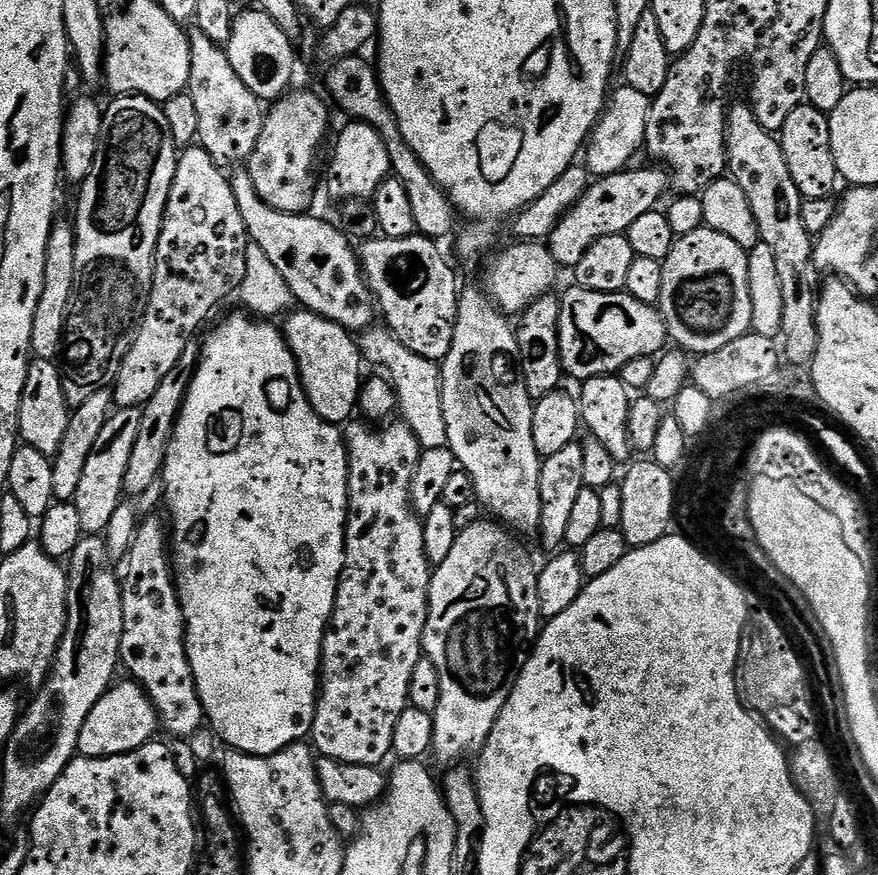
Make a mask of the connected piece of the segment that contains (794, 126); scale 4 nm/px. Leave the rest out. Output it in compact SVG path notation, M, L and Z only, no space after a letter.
M807 102L798 106L786 118L786 126L778 134L778 139L786 166L790 166L790 178L794 178L794 186L798 186L801 197L804 200L814 198L829 198L836 188L838 173L834 162L834 150L830 146L830 122L829 113L818 110L814 105Z

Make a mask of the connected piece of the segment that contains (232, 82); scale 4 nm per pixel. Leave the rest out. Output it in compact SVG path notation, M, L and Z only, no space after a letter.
M198 27L189 31L188 40L191 42L191 74L187 91L197 107L199 143L220 167L243 165L252 156L261 137L266 115L263 103L235 73L221 45L212 42Z

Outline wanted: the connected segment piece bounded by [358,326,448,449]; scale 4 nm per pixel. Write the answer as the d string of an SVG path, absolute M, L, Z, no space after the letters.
M373 326L359 333L358 343L361 357L372 364L377 364L381 368L383 375L387 377L393 388L396 389L396 399L398 401L398 412L401 412L403 423L414 430L418 438L421 449L442 448L448 443L446 438L446 414L442 414L442 378L440 377L440 364L430 358L422 358L410 350L401 340L386 326Z

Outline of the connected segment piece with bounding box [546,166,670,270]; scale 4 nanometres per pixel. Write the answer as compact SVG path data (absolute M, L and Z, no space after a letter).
M645 166L636 171L625 170L589 184L587 191L561 217L546 240L557 265L561 269L576 269L578 262L582 262L582 254L586 254L586 250L590 250L590 246L594 246L598 238L625 235L637 218L642 218L642 214L653 211L659 205L656 203L669 188L669 173L660 166Z

